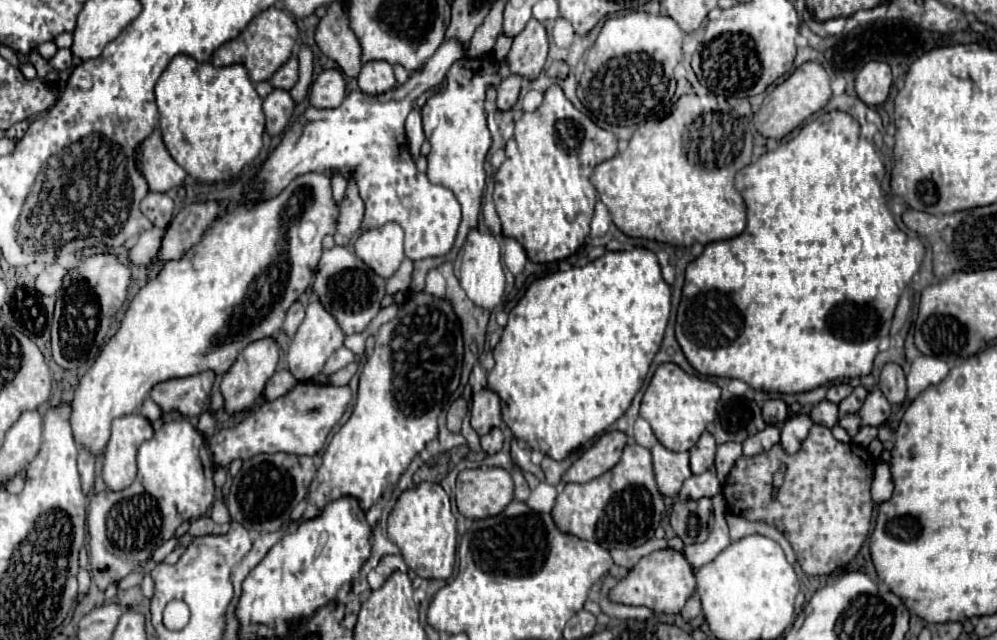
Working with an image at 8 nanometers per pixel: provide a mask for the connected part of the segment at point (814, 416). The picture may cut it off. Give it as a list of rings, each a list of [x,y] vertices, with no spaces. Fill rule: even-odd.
[[[823,400],[823,402],[819,402],[819,404],[813,406],[813,410],[811,410],[809,416],[811,416],[811,420],[813,420],[815,424],[833,428],[833,426],[837,424],[837,404]]]

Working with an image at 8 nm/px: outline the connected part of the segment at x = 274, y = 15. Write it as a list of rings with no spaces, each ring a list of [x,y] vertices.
[[[275,6],[263,10],[261,14],[257,14],[249,26],[233,40],[221,44],[213,56],[211,56],[211,64],[213,66],[229,66],[229,64],[243,64],[249,72],[249,78],[253,82],[261,82],[261,80],[269,80],[277,68],[281,68],[293,52],[297,40],[297,26],[295,20],[285,12],[279,10]]]

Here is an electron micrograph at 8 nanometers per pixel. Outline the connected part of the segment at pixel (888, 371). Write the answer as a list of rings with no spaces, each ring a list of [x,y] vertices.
[[[885,364],[881,370],[881,380],[879,380],[879,390],[885,394],[885,398],[891,404],[901,404],[905,400],[905,374],[899,364]]]

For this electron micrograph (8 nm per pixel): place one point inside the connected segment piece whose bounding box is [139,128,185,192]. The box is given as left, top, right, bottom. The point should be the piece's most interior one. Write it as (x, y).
(162, 172)

